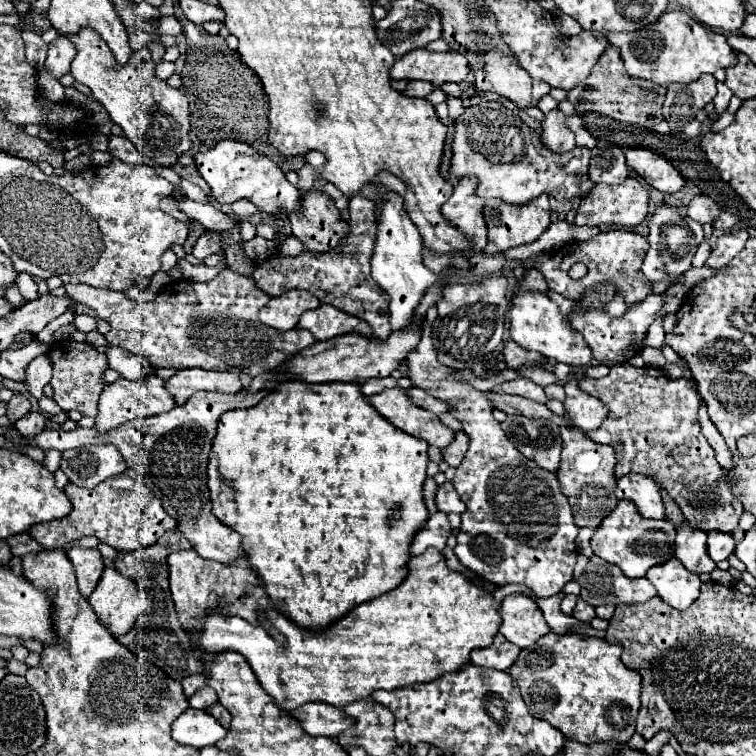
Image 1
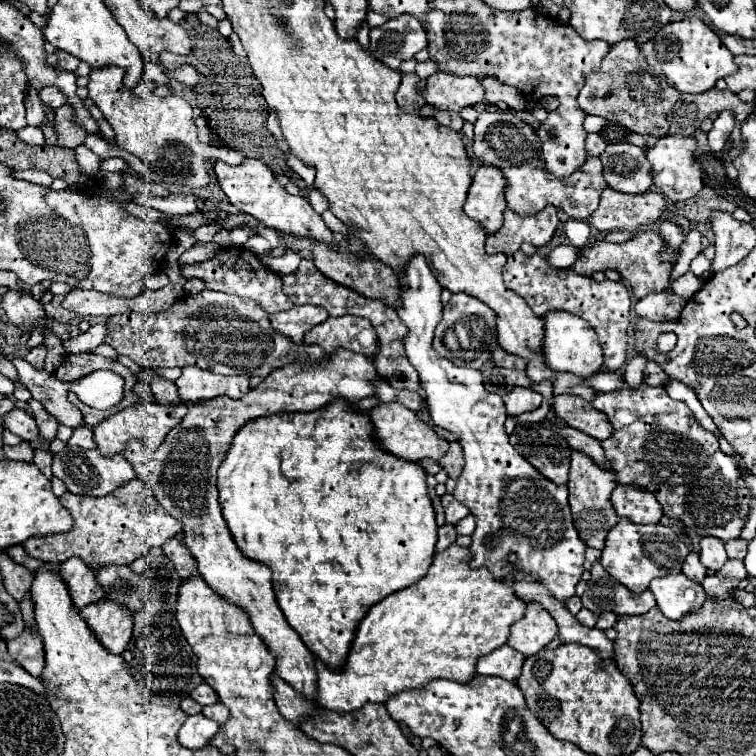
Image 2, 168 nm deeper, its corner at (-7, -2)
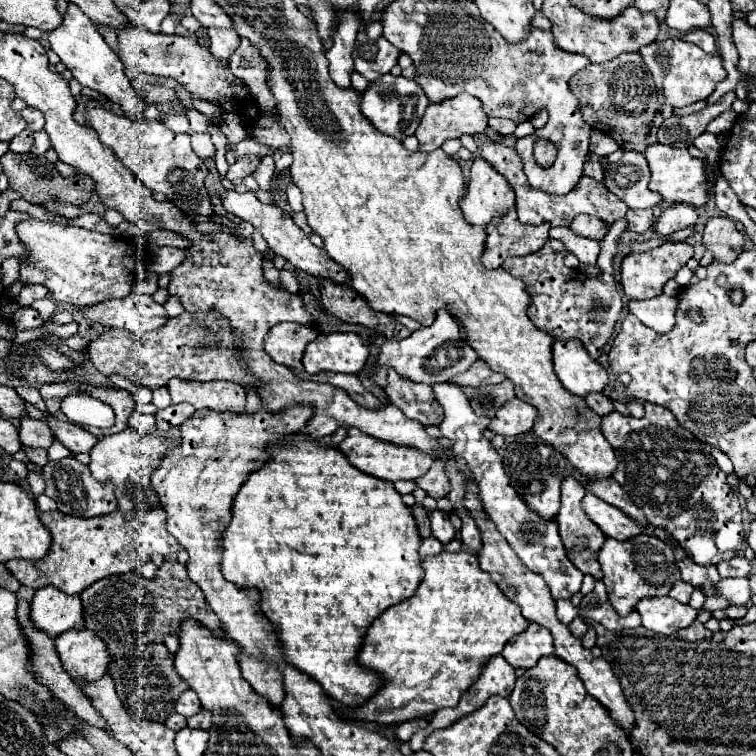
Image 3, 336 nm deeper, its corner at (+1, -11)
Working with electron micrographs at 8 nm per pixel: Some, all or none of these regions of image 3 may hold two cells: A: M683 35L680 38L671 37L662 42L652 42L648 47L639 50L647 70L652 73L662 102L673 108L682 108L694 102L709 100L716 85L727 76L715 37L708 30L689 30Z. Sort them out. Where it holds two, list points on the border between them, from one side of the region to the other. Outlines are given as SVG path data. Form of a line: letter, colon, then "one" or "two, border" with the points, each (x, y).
A: two, border (680, 38), (695, 43), (707, 53), (717, 52)

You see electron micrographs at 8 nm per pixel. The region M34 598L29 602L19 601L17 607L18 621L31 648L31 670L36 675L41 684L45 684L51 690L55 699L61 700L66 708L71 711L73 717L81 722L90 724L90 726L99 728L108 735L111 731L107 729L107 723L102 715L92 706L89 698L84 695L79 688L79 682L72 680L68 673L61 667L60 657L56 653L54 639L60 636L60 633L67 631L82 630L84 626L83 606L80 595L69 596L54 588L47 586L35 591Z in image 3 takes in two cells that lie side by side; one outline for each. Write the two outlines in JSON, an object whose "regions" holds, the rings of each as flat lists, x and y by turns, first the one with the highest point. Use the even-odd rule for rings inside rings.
{"regions":[[[53,586,35,593,29,603,29,623,33,629,56,639,60,633,85,628,80,595,69,596]],[[19,601,17,615,19,624,21,628,24,629,26,638,28,638,30,643,31,670,36,675,37,679,39,679,39,682,45,684,45,686,51,690,55,699,61,700,61,702,65,704,66,708,71,711,73,717,111,735,111,731,107,729,107,723,104,718,102,718,102,715,97,712,92,706,89,698,87,698,87,696,84,695,84,692,82,692,82,689,79,688,79,682,72,680,69,674,62,669,60,657,57,655,54,646,54,639,49,639,49,636,44,635,44,632,36,631,33,629,32,623,29,623,29,602]]]}

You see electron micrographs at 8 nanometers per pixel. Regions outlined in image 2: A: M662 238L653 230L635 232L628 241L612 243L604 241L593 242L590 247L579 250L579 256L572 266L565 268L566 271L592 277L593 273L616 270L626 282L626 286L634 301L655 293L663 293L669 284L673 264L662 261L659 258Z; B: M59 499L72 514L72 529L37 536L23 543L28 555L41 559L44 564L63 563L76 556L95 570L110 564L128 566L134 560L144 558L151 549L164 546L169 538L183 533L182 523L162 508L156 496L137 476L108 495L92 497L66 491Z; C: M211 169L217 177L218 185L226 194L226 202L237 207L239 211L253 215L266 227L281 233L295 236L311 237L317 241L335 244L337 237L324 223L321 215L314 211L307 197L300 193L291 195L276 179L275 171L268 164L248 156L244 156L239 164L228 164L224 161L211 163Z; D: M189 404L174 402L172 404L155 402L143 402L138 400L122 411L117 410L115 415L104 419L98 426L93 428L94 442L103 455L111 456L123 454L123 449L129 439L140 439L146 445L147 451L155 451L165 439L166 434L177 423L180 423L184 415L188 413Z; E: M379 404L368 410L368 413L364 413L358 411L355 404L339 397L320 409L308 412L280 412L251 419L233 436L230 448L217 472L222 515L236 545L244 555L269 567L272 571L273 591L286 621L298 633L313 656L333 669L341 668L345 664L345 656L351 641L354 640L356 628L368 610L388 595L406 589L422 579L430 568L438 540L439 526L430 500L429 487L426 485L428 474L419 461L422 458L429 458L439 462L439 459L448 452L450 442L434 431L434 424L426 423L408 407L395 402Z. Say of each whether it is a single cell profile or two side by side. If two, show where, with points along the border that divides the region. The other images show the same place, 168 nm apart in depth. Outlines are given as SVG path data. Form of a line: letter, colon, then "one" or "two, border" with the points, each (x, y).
A: one
B: one
C: one
D: one
E: two, border (369, 413), (369, 419), (375, 430), (377, 441), (389, 452), (407, 460), (418, 462)

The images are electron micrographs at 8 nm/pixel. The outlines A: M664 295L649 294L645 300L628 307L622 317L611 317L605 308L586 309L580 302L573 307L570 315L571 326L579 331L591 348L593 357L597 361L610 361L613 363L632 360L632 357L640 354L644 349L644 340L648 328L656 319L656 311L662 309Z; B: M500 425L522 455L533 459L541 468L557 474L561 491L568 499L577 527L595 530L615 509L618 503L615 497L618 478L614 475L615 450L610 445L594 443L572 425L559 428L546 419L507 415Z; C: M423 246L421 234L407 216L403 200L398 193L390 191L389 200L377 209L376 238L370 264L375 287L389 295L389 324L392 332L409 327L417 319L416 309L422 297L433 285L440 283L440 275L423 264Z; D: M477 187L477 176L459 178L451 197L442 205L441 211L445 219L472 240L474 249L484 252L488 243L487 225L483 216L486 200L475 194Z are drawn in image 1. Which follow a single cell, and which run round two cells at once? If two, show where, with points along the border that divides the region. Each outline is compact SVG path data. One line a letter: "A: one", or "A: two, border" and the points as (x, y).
A: one
B: two, border (560, 428), (561, 450), (556, 472)
C: one
D: one

